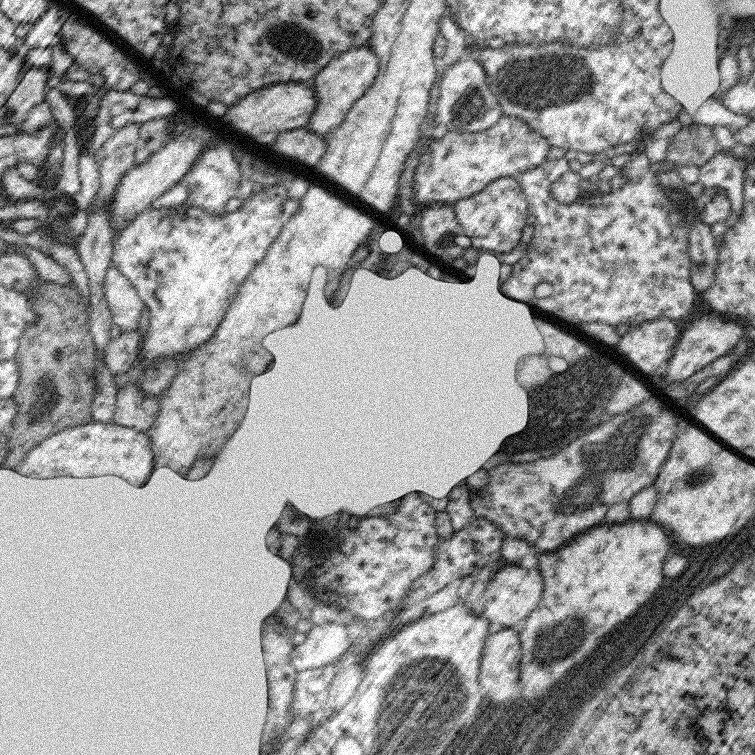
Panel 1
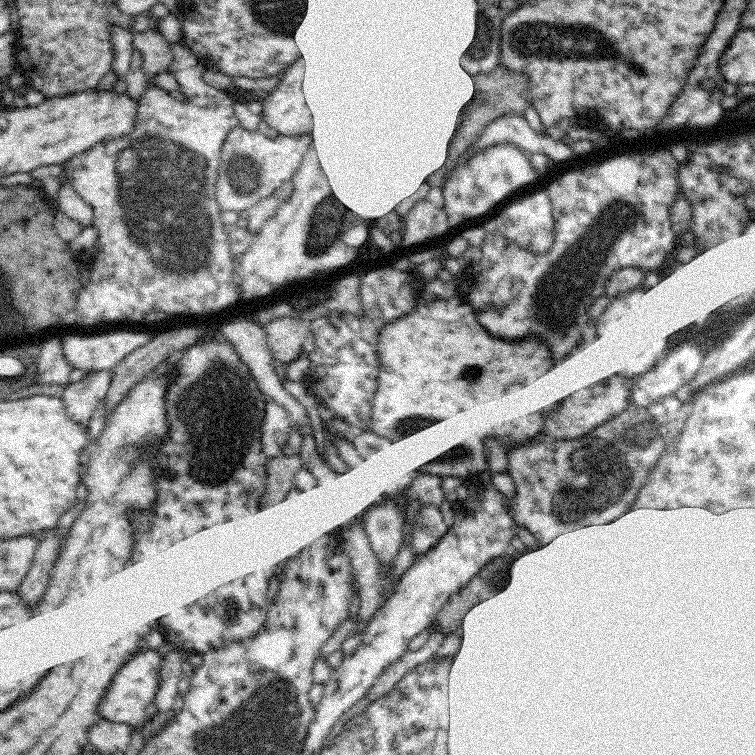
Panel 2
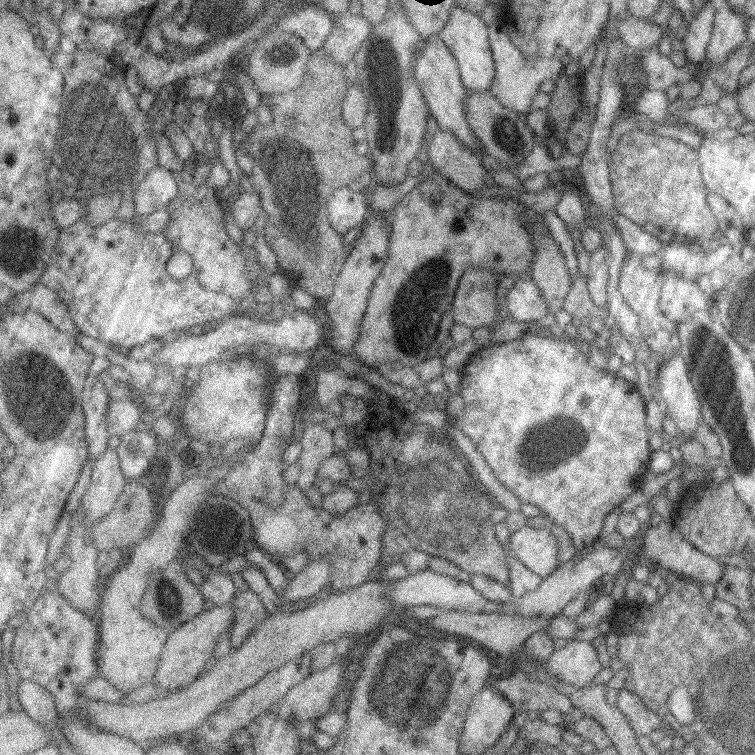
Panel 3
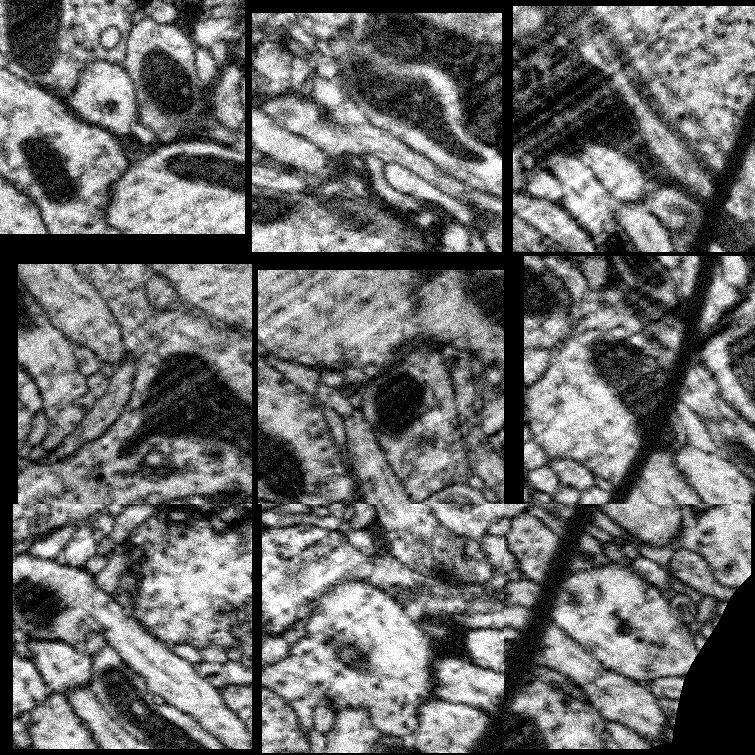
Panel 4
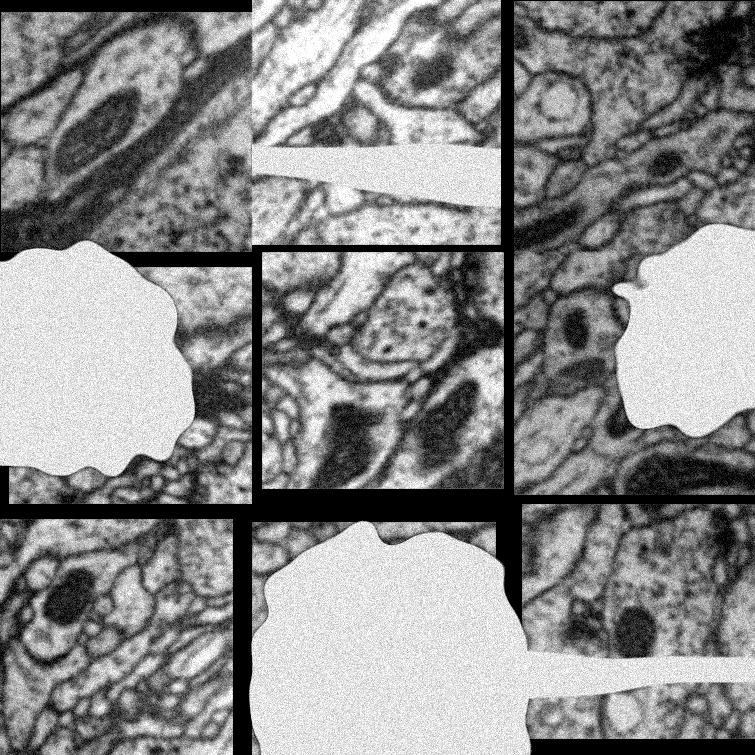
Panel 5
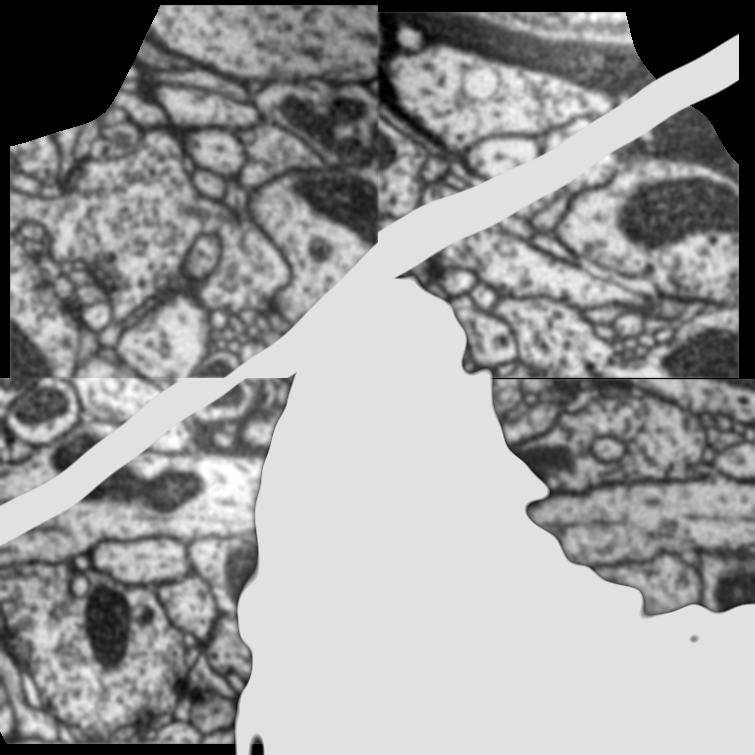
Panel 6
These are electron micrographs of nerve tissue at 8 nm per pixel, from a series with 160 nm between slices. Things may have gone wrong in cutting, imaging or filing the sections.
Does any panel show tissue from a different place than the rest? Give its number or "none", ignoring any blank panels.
3

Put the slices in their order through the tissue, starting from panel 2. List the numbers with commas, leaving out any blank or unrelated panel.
2, 6, 1, 5, 4

